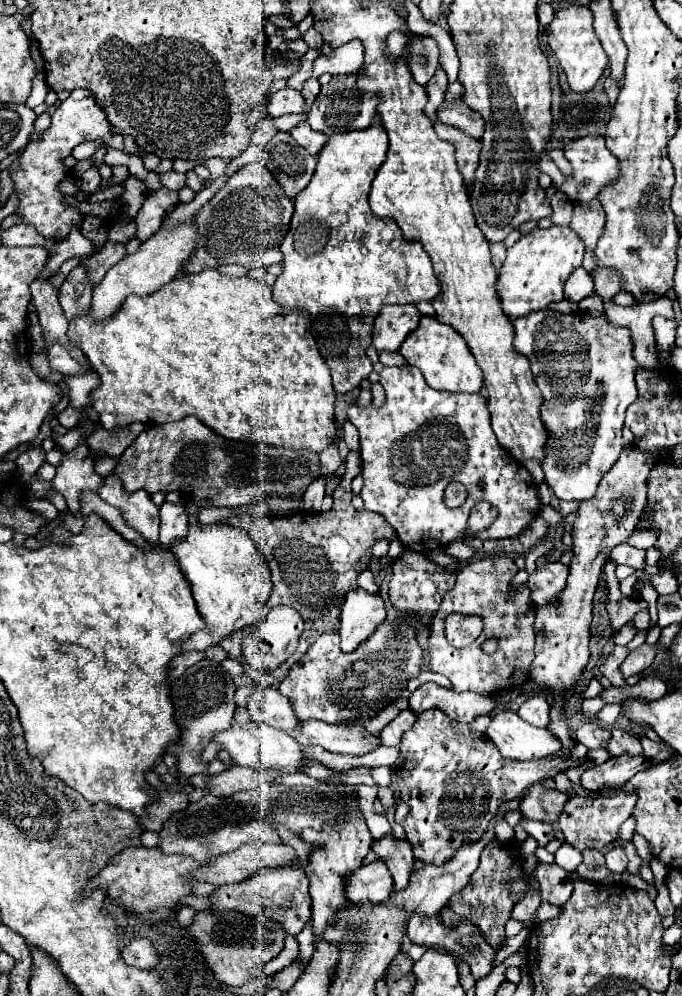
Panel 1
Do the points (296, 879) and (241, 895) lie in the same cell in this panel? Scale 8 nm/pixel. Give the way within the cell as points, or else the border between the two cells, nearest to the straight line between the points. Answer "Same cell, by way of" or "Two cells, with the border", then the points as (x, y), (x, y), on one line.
Same cell, by way of (266, 881)

